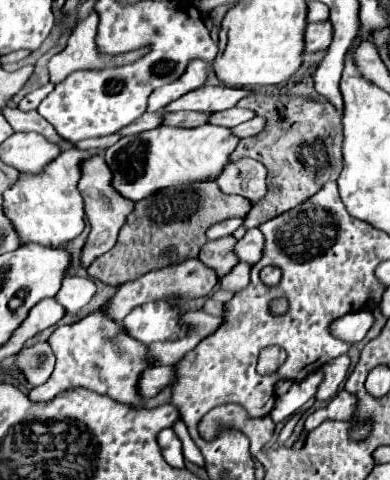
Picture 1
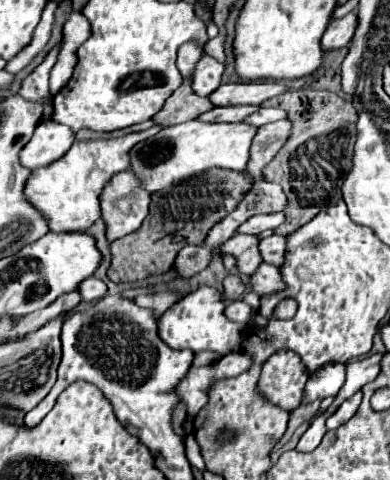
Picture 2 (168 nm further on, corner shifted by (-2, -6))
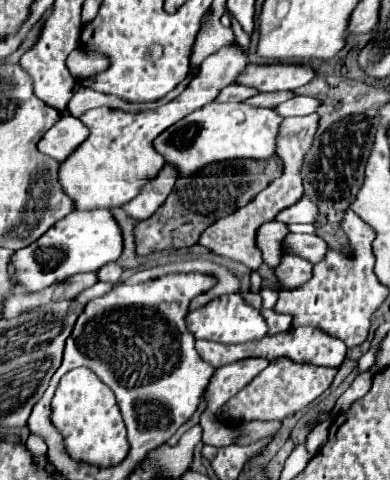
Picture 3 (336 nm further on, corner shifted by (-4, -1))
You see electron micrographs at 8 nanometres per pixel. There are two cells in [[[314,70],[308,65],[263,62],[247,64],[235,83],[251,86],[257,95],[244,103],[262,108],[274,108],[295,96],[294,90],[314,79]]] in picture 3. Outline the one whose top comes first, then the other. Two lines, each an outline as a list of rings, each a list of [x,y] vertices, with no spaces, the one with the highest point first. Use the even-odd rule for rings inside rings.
[[[263,62],[247,64],[235,83],[251,86],[259,93],[292,91],[314,79],[314,70],[308,65]]]
[[[292,91],[272,92],[272,93],[259,93],[245,100],[244,103],[262,108],[274,108],[276,105],[280,105],[283,101],[295,96]]]

